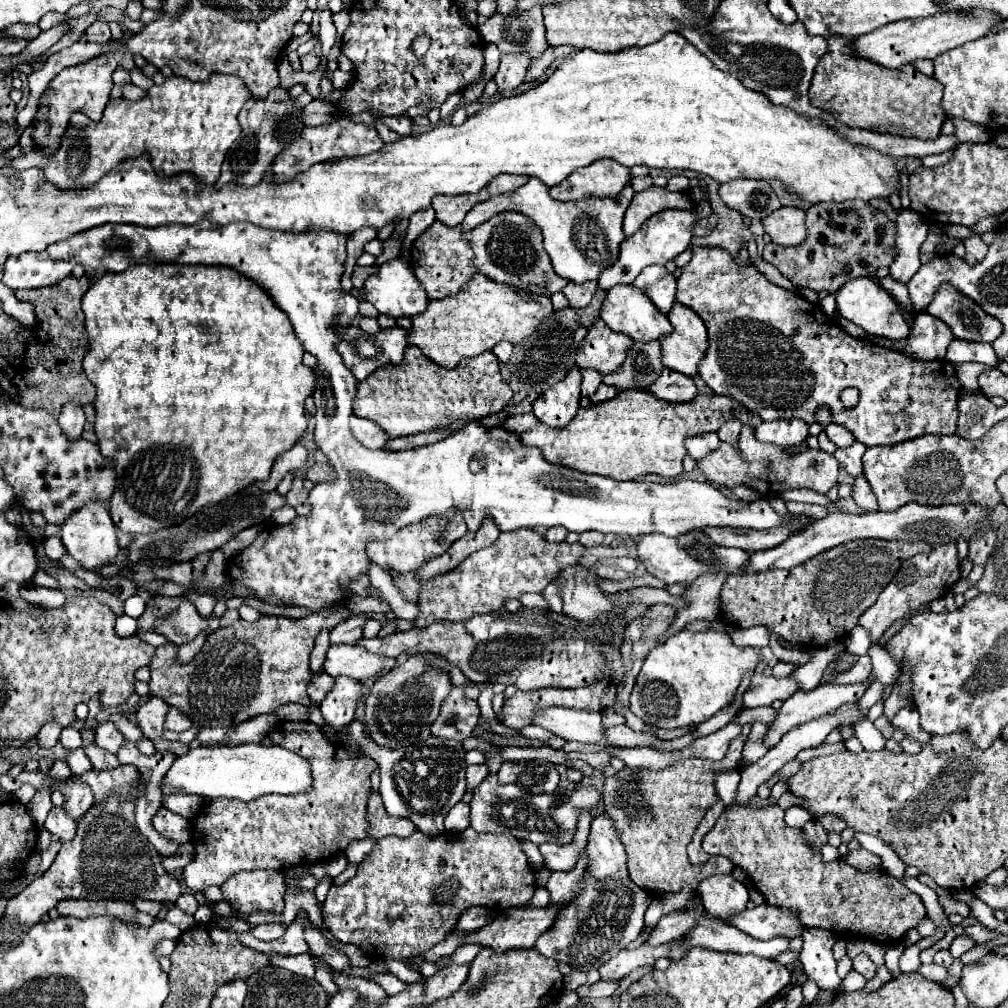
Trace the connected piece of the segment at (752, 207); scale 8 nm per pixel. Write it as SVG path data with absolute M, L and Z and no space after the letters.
M763 180L723 182L719 184L719 196L731 210L737 210L741 216L747 216L751 220L763 220L765 216L781 208L771 184Z

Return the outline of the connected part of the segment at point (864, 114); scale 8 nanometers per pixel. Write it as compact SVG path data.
M829 40L829 50L823 60L819 60L809 88L811 104L851 128L881 128L885 134L935 140L947 120L941 108L943 84L921 74L911 64L905 64L899 70L889 70L879 68L877 64L867 64L867 60L851 60L851 56L847 56L847 44L851 44L851 40Z

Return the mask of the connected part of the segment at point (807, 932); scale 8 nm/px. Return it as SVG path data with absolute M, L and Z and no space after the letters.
M805 928L803 934L803 950L799 960L805 970L813 970L813 982L825 990L837 990L841 978L835 972L835 958L831 946L835 944L835 934L821 928Z

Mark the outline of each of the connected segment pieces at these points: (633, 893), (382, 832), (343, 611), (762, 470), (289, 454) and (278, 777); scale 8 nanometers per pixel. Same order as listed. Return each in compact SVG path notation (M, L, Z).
M607 814L593 816L585 852L589 862L585 880L579 884L579 894L555 916L553 926L535 942L537 952L567 964L573 970L597 970L609 958L617 956L629 942L637 940L645 926L645 910L651 904L649 892L629 880L625 848Z
M371 792L369 806L367 806L367 822L369 822L367 836L373 840L379 840L379 838L389 836L389 834L405 838L405 836L411 836L415 832L415 826L411 824L411 820L385 814L381 796L377 792Z
M339 606L335 612L325 610L317 614L307 614L301 620L287 620L287 618L277 618L277 616L261 616L257 622L239 620L229 628L219 628L217 632L209 634L203 650L189 664L177 662L177 646L169 642L157 648L149 664L151 694L179 708L185 716L191 718L191 722L197 728L241 724L257 714L275 712L279 706L291 704L291 702L311 706L311 700L307 696L307 684L311 680L309 656L315 646L315 638L321 630L325 630L327 626L337 626L345 618L349 618L347 606Z
M743 426L739 434L739 450L735 450L731 444L721 442L715 452L705 456L697 468L713 482L733 488L733 486L749 486L757 490L763 498L779 498L789 488L811 488L821 494L829 492L837 484L837 472L839 462L833 454L827 454L823 450L799 450L791 452L787 448L775 448L771 444L763 444L755 440L753 428Z
M297 442L291 450L283 452L283 454L275 460L273 470L271 470L271 478L269 478L267 482L259 482L257 486L263 488L265 492L275 490L277 484L283 480L283 476L285 476L287 472L295 472L295 470L303 468L303 466L307 464L307 458L309 458L309 450L307 450L301 442Z
M241 744L241 746L199 746L175 758L163 778L163 792L185 792L205 798L239 798L243 802L265 794L299 794L311 788L311 766L299 754L281 746Z

